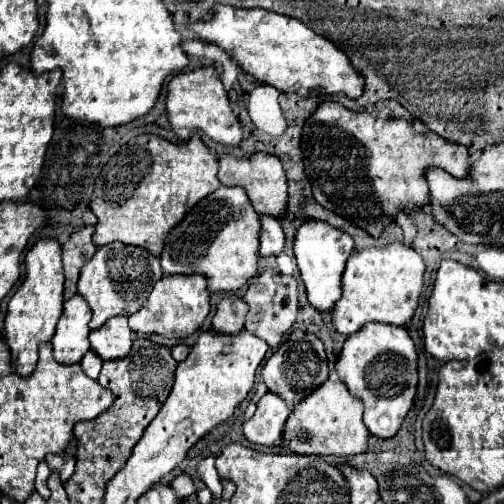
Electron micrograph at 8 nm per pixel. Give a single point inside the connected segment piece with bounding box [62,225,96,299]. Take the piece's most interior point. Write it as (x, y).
(79, 248)

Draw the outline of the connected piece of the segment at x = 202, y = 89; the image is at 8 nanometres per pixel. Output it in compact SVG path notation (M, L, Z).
M198 67L194 71L174 75L168 83L166 113L170 119L172 131L180 139L188 139L194 131L204 131L210 139L224 143L224 145L238 145L242 139L242 127L236 115L232 113L228 95L214 67Z

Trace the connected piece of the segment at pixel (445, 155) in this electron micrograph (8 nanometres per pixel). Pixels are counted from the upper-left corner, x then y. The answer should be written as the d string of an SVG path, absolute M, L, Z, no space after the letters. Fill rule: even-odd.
M324 101L306 119L302 129L300 149L304 159L304 171L306 177L310 179L314 199L322 207L346 217L348 221L370 233L372 237L378 237L380 231L390 221L394 221L398 211L420 209L430 203L428 185L424 179L424 169L428 165L440 167L454 177L466 177L468 173L468 149L428 131L428 127L422 121L414 119L398 101L380 103L378 107L364 113L354 113L342 107L340 103Z

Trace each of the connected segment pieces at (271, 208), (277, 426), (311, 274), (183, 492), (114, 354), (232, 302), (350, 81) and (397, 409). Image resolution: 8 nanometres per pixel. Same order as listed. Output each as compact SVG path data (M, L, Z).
M262 151L250 153L246 157L234 157L230 153L224 153L220 155L218 163L220 163L218 181L226 187L242 187L248 193L248 199L258 213L274 215L274 217L282 217L286 213L286 201L288 201L286 175L278 157Z
M266 393L258 401L258 409L254 417L244 423L246 439L250 443L264 447L278 445L282 439L282 429L288 419L288 413L290 409L286 407L286 403L282 403L282 399L278 399L278 395Z
M306 219L296 235L294 235L294 257L298 261L298 269L300 269L300 277L306 285L306 293L308 293L308 301L312 307L316 307L318 311L330 311L334 307L334 303L340 299L342 295L342 273L346 267L346 259L354 249L354 241L352 237L338 229L332 227L326 221L318 221L318 219Z
M188 475L176 477L176 479L170 483L170 487L174 489L174 493L176 493L180 499L184 499L184 497L188 497L188 495L194 493L194 483L192 483L192 477L188 477Z
M118 315L104 323L100 329L90 333L90 347L104 361L120 359L130 353L134 341L134 333L128 327L128 317Z
M232 295L232 297L224 297L218 305L216 305L216 313L212 319L212 327L218 333L238 333L244 329L244 315L246 315L248 307L244 303L244 299Z
M216 5L208 21L190 25L206 43L222 47L246 73L258 83L272 85L284 93L298 93L300 97L330 97L344 93L346 97L360 97L364 79L350 67L348 57L328 39L316 35L298 19L266 11L266 9L236 9Z
M368 323L362 331L350 335L336 361L336 371L346 383L350 395L364 403L364 425L376 437L394 437L410 411L418 385L418 355L414 341L404 327L388 323Z

